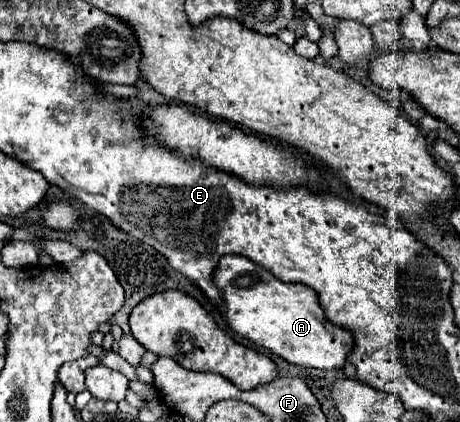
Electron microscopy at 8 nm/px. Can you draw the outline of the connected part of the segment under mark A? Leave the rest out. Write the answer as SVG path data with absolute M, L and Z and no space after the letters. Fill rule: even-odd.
M241 255L221 257L213 283L225 297L225 311L221 313L229 329L251 343L283 357L291 365L315 369L341 369L349 351L353 349L353 335L329 323L319 307L317 293L301 283L283 283L267 269L255 265Z

